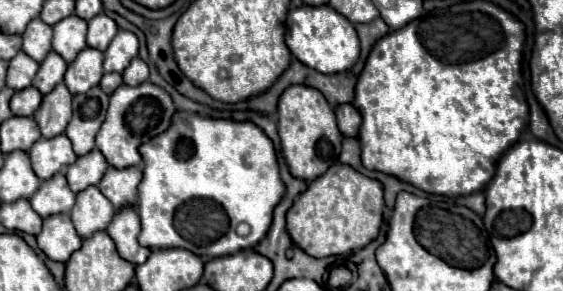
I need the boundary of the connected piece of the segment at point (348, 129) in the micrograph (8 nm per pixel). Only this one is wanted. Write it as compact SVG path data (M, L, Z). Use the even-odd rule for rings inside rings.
M338 105L336 109L336 119L338 119L338 129L344 137L356 137L358 127L360 127L360 113L354 105Z

